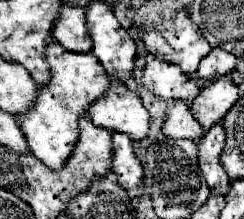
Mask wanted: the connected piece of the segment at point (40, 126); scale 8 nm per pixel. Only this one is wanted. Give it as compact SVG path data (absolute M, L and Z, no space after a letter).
M49 40L45 48L45 60L51 70L51 80L37 88L35 104L17 116L23 136L27 138L29 150L49 168L59 170L63 162L71 156L71 148L79 138L77 118L87 110L87 106L103 96L109 88L109 76L105 68L95 60L93 52L67 52L59 42Z

